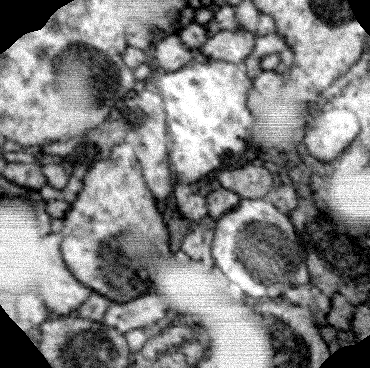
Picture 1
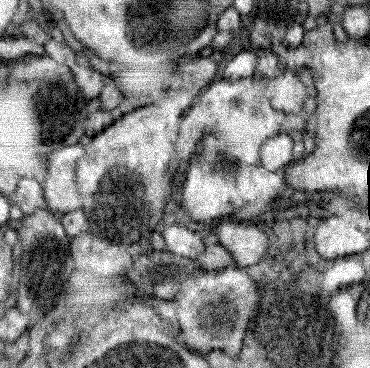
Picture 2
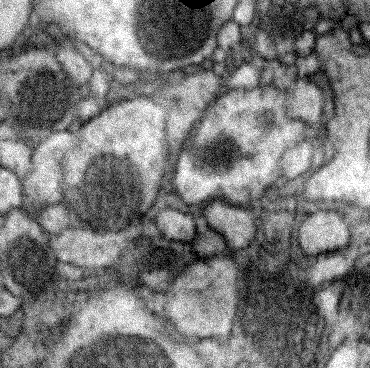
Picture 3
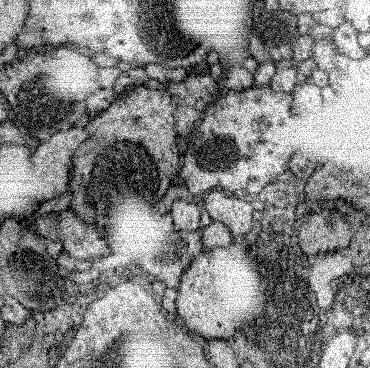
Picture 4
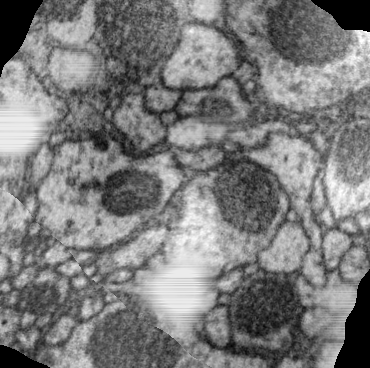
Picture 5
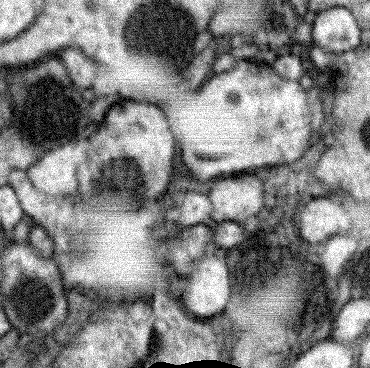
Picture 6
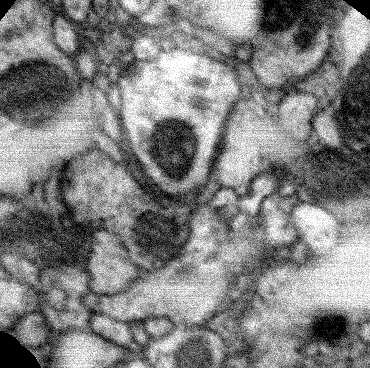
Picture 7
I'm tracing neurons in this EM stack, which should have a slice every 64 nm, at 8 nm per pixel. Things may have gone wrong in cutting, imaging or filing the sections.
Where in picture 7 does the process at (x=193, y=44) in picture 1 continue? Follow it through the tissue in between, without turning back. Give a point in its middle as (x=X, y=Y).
(x=146, y=47)

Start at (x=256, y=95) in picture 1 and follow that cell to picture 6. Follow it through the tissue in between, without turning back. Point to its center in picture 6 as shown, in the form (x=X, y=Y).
(x=315, y=113)

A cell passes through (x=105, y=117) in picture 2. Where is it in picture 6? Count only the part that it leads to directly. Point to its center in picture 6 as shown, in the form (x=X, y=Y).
(x=100, y=108)

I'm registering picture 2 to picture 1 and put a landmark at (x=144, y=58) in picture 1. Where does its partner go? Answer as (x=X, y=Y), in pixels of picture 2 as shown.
(x=236, y=25)

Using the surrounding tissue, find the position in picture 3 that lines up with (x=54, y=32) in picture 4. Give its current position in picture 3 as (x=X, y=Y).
(x=59, y=26)

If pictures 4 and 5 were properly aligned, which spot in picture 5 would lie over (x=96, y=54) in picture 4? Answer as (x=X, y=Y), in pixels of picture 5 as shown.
(x=201, y=326)

